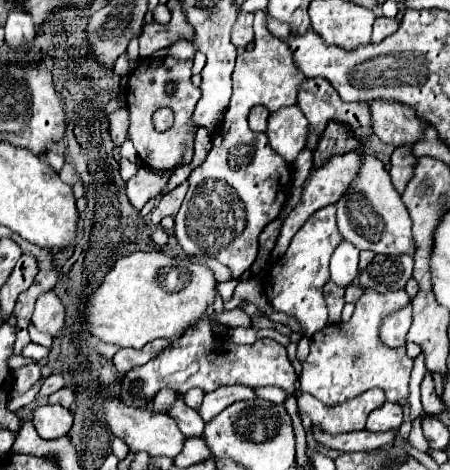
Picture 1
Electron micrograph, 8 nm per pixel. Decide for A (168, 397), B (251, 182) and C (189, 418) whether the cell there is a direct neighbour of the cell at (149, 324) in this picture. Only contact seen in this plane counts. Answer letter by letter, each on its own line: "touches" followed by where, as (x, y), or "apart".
A: apart
B: touches (196, 258)
C: apart

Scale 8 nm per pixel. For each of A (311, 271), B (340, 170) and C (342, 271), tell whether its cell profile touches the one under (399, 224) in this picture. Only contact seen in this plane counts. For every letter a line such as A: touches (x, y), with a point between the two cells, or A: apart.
A: touches (336, 223)
B: touches (353, 182)
C: touches (351, 243)

